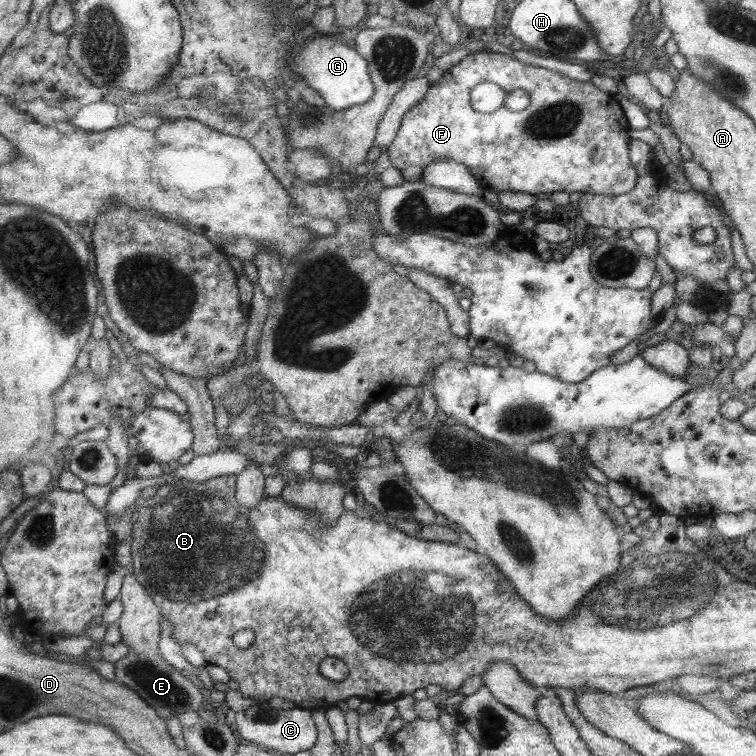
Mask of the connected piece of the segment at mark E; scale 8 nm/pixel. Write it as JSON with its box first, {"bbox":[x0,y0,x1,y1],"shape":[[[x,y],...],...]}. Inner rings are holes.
{"bbox":[113,573,201,731],"shape":[[[131,573],[122,578],[122,585],[117,595],[122,604],[122,613],[118,618],[120,641],[128,646],[128,651],[113,663],[115,680],[129,690],[135,691],[163,720],[177,719],[182,731],[191,729],[201,723],[197,710],[201,708],[201,694],[195,684],[183,678],[161,655],[158,642],[162,636],[161,622],[163,619],[160,607],[153,602],[147,588],[136,581]]]}

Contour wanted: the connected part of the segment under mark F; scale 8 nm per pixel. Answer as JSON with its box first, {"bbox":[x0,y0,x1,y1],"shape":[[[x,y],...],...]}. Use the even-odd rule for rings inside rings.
{"bbox":[386,50,636,196],"shape":[[[489,50],[468,54],[465,58],[461,59],[461,62],[458,62],[455,66],[443,71],[440,79],[430,84],[426,90],[426,95],[421,98],[415,106],[406,110],[405,114],[401,115],[396,135],[393,137],[391,144],[389,144],[388,149],[386,150],[388,162],[390,162],[390,165],[397,170],[403,170],[410,166],[416,166],[417,168],[423,169],[430,162],[433,162],[438,158],[450,158],[451,160],[465,166],[465,168],[467,168],[467,172],[473,176],[473,178],[479,183],[479,186],[486,191],[488,196],[491,192],[505,191],[522,192],[530,195],[559,191],[566,192],[567,194],[570,192],[584,192],[602,195],[625,194],[633,188],[633,185],[636,184],[636,170],[632,167],[628,157],[628,140],[630,138],[627,138],[627,132],[629,132],[630,128],[627,128],[627,122],[625,122],[625,118],[623,118],[623,111],[620,106],[617,106],[617,102],[613,100],[613,97],[614,95],[597,89],[590,82],[571,80],[570,78],[561,76],[552,70],[545,70],[544,68],[537,68],[536,66],[519,62],[517,59],[514,59],[509,55]],[[482,82],[495,84],[495,86],[498,86],[506,95],[512,90],[517,90],[517,88],[523,89],[527,94],[529,94],[529,103],[526,108],[519,111],[511,111],[502,104],[499,108],[488,113],[477,112],[476,110],[473,110],[469,96],[471,89]]]}

